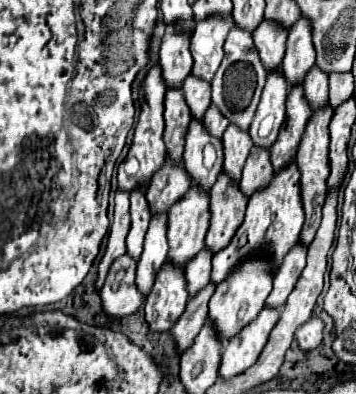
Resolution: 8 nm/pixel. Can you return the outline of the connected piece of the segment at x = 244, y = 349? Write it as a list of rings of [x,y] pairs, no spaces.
[[[264,306],[262,312],[250,324],[246,324],[238,334],[234,334],[226,342],[226,350],[222,352],[222,364],[220,364],[220,374],[224,378],[236,376],[238,372],[250,368],[250,364],[254,364],[278,318],[280,308]]]

